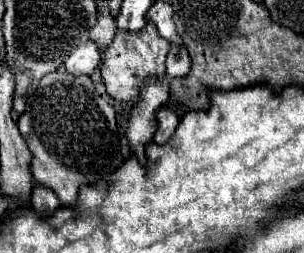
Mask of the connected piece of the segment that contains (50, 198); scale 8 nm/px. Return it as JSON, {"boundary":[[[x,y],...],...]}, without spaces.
{"boundary":[[[36,184],[34,186],[34,192],[32,192],[32,198],[30,198],[30,204],[36,212],[40,214],[52,214],[60,202],[58,202],[58,196],[54,192],[50,192],[50,188],[42,186],[42,184]]]}

